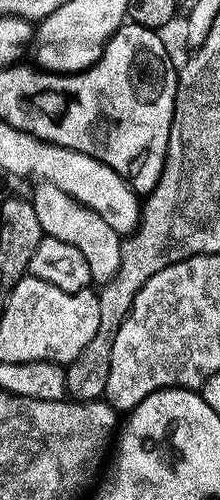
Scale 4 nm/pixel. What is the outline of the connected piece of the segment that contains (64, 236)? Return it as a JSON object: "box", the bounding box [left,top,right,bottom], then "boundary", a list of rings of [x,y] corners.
{"box":[32,183,123,286],"boundary":[[[42,183],[32,196],[32,204],[36,211],[36,219],[40,219],[40,227],[47,237],[60,239],[60,243],[68,243],[68,247],[76,247],[84,259],[88,259],[95,282],[104,286],[120,271],[122,262],[123,238],[100,215],[93,213],[87,205],[82,204],[77,196],[60,188],[57,183]]]}

